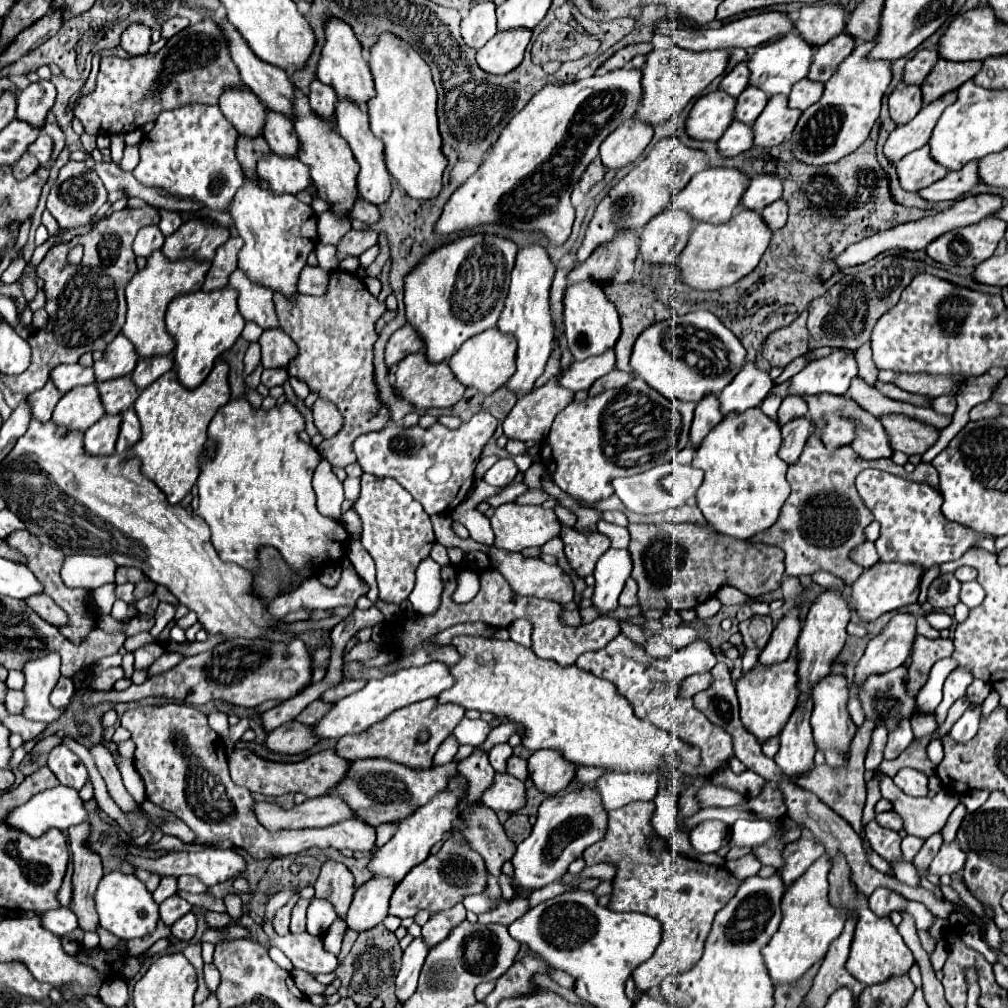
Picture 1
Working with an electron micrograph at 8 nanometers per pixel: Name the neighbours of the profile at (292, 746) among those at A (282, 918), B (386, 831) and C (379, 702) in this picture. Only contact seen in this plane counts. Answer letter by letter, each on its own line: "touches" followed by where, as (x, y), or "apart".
A: apart
B: apart
C: touches (313, 734)

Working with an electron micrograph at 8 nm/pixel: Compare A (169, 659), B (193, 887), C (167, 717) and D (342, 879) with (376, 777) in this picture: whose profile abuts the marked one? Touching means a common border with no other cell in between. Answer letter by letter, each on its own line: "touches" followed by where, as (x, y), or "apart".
A: apart
B: apart
C: touches (366, 822)
D: apart

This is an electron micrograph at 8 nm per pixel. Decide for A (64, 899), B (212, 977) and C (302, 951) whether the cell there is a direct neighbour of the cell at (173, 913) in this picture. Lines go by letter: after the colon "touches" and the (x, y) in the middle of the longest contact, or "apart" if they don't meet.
A: apart
B: apart
C: apart

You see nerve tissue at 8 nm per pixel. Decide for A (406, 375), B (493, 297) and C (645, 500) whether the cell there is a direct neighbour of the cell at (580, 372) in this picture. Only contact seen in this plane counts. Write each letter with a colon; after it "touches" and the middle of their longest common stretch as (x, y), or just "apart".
A: apart
B: apart
C: apart

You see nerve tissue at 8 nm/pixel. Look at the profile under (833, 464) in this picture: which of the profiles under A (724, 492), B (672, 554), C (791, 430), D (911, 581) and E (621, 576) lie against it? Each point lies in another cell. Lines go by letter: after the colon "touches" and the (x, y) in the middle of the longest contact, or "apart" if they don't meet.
A: touches (782, 505)
B: touches (775, 545)
C: touches (801, 452)
D: touches (857, 578)
E: apart

